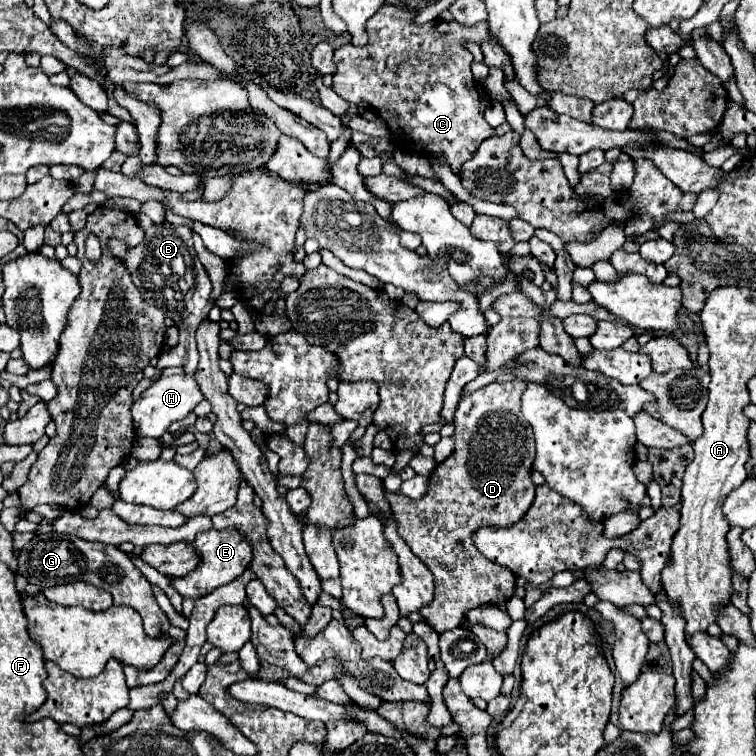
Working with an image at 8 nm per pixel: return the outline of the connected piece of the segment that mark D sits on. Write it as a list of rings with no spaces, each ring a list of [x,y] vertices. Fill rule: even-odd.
[[[508,380],[508,382],[492,382],[492,384],[488,384],[488,386],[484,386],[484,388],[476,390],[476,392],[462,394],[460,404],[458,404],[458,408],[456,408],[456,418],[454,418],[454,426],[456,426],[456,434],[454,434],[456,448],[454,448],[454,452],[450,454],[450,458],[446,458],[442,464],[438,464],[438,466],[434,468],[434,472],[430,474],[428,492],[426,492],[422,498],[412,500],[412,498],[406,498],[402,492],[396,494],[396,492],[388,492],[388,490],[384,488],[384,492],[386,492],[386,500],[388,500],[388,504],[390,504],[390,514],[392,514],[394,522],[396,522],[396,526],[398,526],[398,534],[400,534],[402,540],[408,544],[408,548],[412,550],[412,554],[418,556],[418,558],[420,558],[420,560],[430,568],[430,572],[434,574],[434,586],[436,586],[436,588],[434,588],[434,600],[432,600],[430,606],[422,608],[420,614],[424,616],[424,620],[426,620],[426,622],[428,622],[428,624],[438,632],[438,634],[440,634],[440,632],[446,632],[446,630],[454,630],[456,626],[460,626],[468,610],[478,608],[478,606],[482,606],[482,604],[504,604],[504,602],[508,602],[508,600],[512,598],[512,594],[514,594],[514,588],[516,588],[516,576],[514,576],[508,568],[498,566],[498,564],[486,560],[486,558],[476,550],[476,546],[474,546],[474,542],[472,542],[470,536],[472,536],[472,532],[474,532],[476,528],[480,528],[480,526],[488,526],[488,524],[510,526],[510,524],[518,522],[518,520],[526,514],[526,510],[532,506],[532,500],[534,500],[534,488],[536,488],[534,482],[532,482],[532,462],[534,462],[534,456],[536,456],[536,454],[534,454],[534,452],[536,452],[536,444],[534,444],[534,432],[532,432],[532,426],[524,420],[522,410],[520,410],[520,398],[522,398],[522,394],[524,394],[524,388],[526,388],[526,384],[524,384],[522,380]]]

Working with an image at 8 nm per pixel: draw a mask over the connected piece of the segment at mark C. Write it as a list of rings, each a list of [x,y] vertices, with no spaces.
[[[384,4],[366,22],[366,32],[370,40],[364,48],[348,43],[334,52],[336,72],[332,76],[332,90],[352,104],[366,102],[386,122],[390,138],[396,146],[404,142],[416,154],[440,156],[440,160],[448,164],[456,176],[460,176],[462,164],[476,154],[476,148],[484,138],[494,134],[494,128],[484,120],[484,110],[488,106],[486,90],[474,80],[470,70],[472,54],[462,46],[462,42],[482,44],[484,40],[488,40],[488,24],[480,22],[472,28],[466,28],[458,22],[444,22],[436,18],[424,26],[416,26],[412,24],[414,16],[416,10]]]

